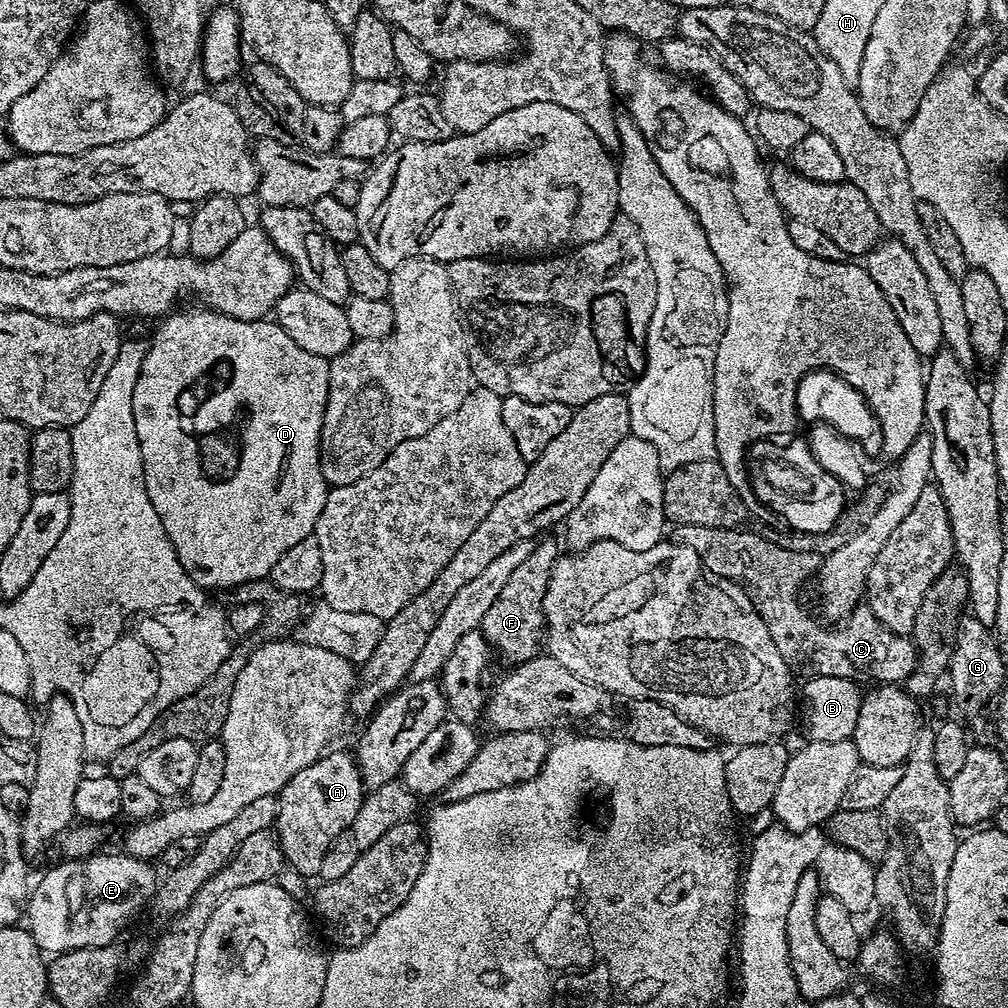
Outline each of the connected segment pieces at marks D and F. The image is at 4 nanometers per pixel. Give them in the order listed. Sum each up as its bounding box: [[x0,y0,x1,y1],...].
[[134,307,330,588],[479,540,562,666]]

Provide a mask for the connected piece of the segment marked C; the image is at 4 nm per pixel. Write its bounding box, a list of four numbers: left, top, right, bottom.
[670,524,917,686]

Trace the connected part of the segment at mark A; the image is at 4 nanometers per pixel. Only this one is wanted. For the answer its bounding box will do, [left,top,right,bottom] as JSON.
[274,752,366,878]

